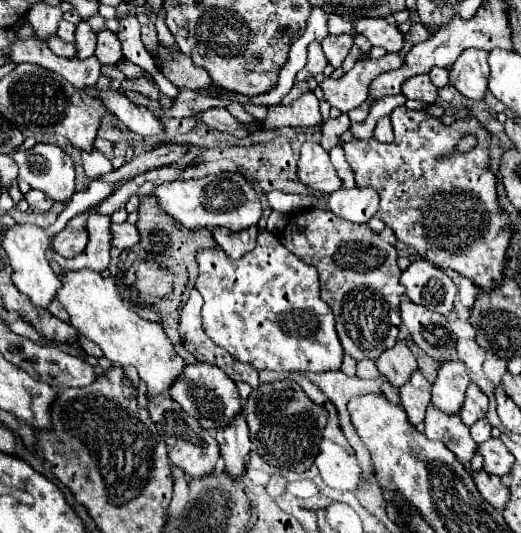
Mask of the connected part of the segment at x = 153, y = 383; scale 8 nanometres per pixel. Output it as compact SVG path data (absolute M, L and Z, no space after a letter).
M52 266L58 278L62 278L62 288L56 294L56 300L66 308L70 314L70 324L88 340L96 342L104 356L114 362L116 366L134 366L138 370L140 380L146 384L146 394L168 394L172 382L180 376L186 362L176 354L174 344L166 336L162 324L148 322L134 314L128 304L122 300L116 284L112 278L104 278L92 270L80 272L64 272Z

